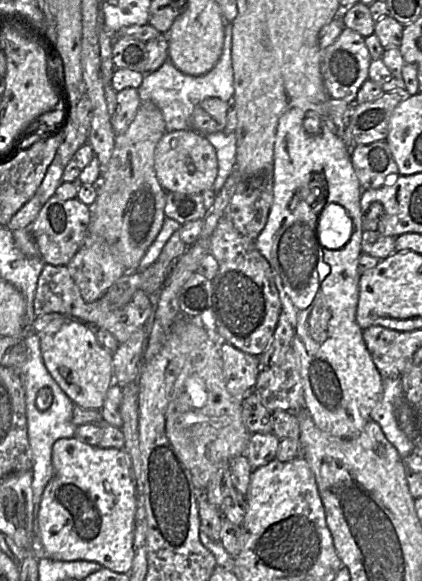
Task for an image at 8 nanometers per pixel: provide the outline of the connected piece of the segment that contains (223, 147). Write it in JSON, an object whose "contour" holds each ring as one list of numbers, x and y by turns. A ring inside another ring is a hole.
{"contour":[[223,131,203,134,214,146,218,163,218,173,213,185,215,193,219,192,227,178,235,171,236,167,236,135]]}

